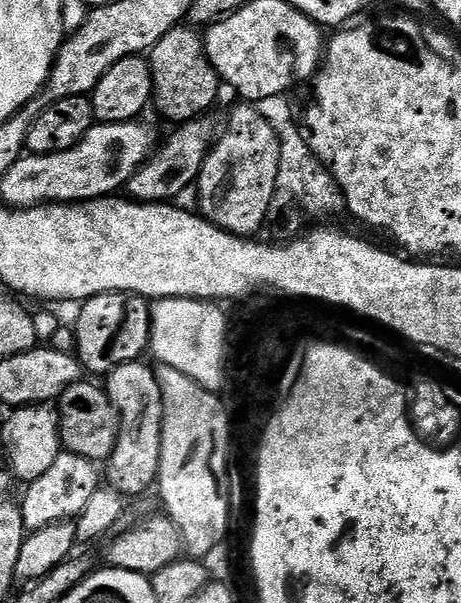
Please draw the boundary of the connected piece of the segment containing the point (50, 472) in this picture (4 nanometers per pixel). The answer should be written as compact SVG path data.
M62 451L51 463L46 473L39 475L39 479L28 482L25 498L19 501L23 523L26 530L42 529L51 523L76 519L84 511L85 506L95 495L97 489L102 488L103 477L97 474L98 466L91 459L83 455L75 455Z

